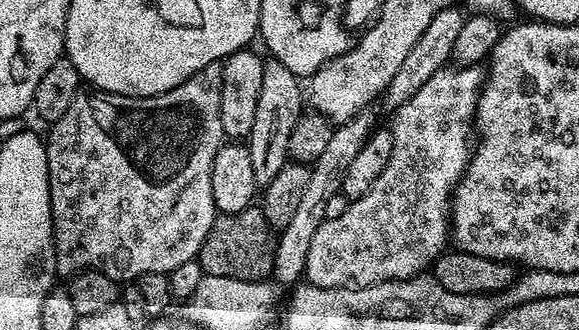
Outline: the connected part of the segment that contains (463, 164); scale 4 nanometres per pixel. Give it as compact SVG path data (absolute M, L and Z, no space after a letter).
M456 65L455 70L444 68L438 70L433 76L429 76L429 81L419 89L417 96L413 96L401 108L394 111L395 123L390 123L389 129L393 132L393 156L389 156L389 164L385 164L385 172L377 176L377 184L369 188L365 196L348 201L345 212L336 218L328 218L317 228L313 236L313 244L309 244L309 256L307 257L306 281L317 288L329 288L330 290L356 290L372 286L378 282L387 282L390 278L413 278L424 273L426 268L434 267L435 261L448 249L449 231L451 228L451 196L455 193L455 186L459 183L463 173L467 171L467 165L473 157L473 123L475 120L475 110L479 107L479 92L483 88L485 81L485 70L482 65L461 66Z

